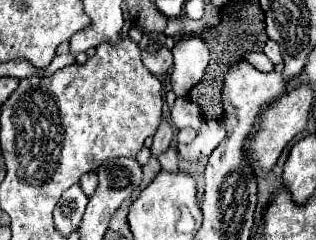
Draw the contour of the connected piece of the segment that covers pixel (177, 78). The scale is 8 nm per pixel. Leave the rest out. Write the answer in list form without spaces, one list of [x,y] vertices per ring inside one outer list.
[[[183,37],[173,47],[171,85],[177,97],[185,97],[187,89],[197,85],[209,63],[209,51],[199,37]]]

